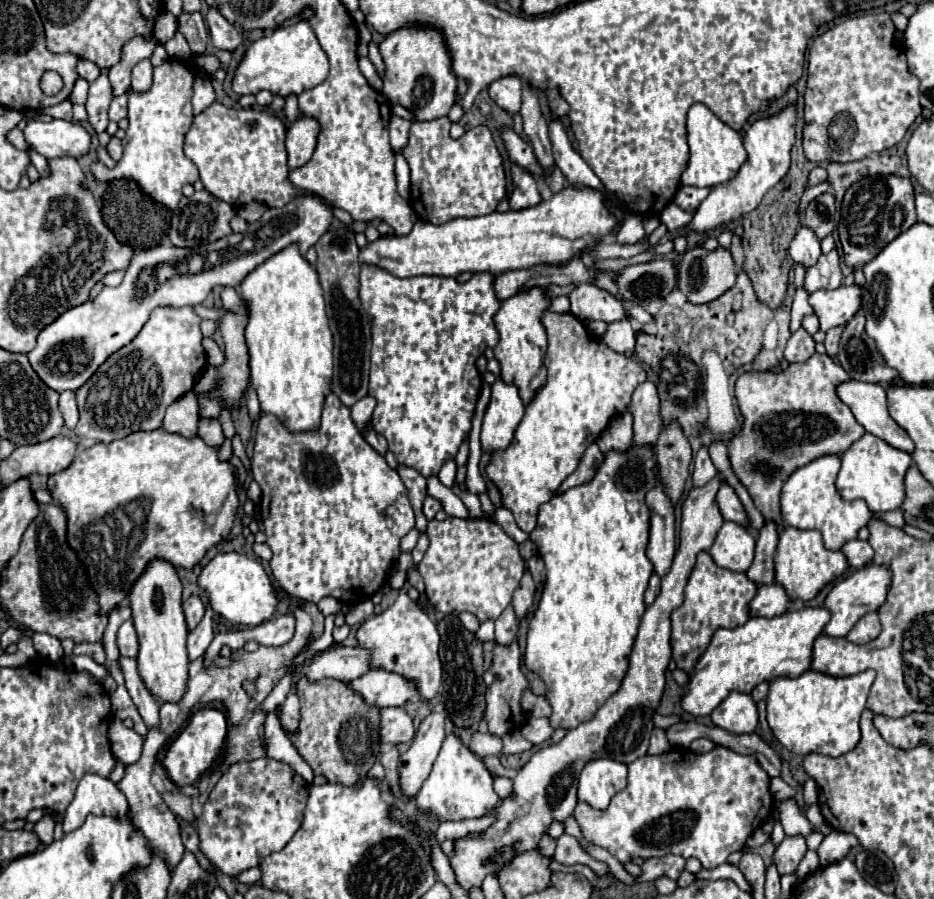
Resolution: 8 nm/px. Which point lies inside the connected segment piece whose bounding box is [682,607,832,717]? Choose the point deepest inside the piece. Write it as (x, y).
(738, 659)

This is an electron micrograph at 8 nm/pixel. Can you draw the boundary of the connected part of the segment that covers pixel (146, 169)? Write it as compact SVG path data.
M166 59L162 65L154 69L154 85L148 93L136 95L134 91L128 93L128 129L124 137L124 155L116 163L116 167L100 167L90 165L92 175L98 181L112 181L130 177L138 183L142 193L152 197L156 203L164 205L166 209L176 209L178 201L182 199L182 187L192 185L198 181L196 165L184 155L184 135L192 125L192 83L194 73L186 63L176 59Z

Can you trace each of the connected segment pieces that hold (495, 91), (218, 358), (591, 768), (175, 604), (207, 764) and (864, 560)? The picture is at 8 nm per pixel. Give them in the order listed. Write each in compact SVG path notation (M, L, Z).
M514 75L498 79L494 83L490 83L488 87L490 97L494 99L494 103L504 109L510 115L516 115L520 111L522 105L522 81Z
M204 337L204 339L202 339L202 347L204 347L204 353L206 353L208 363L212 363L212 365L220 365L220 363L224 363L224 353L222 353L220 347L214 343L214 339Z
M596 759L584 767L578 781L578 801L606 809L610 799L626 787L628 767L614 759Z
M154 559L144 575L134 583L130 595L132 619L138 631L140 651L138 651L138 673L146 689L160 699L162 703L178 703L188 687L188 651L186 651L186 619L182 611L182 583L176 575L176 569L162 561Z
M218 709L196 711L192 715L190 723L186 723L186 727L180 731L180 735L176 735L176 739L172 739L172 743L168 745L168 751L164 755L164 767L168 771L168 777L178 785L196 783L198 777L206 769L210 769L218 763L226 733L228 733L228 721L226 721L226 715L222 711L218 711Z
M860 539L848 541L842 547L842 553L846 555L846 559L848 559L848 563L850 563L852 569L860 569L860 567L868 565L872 561L872 557L874 557L874 551L868 545L868 541L860 541Z

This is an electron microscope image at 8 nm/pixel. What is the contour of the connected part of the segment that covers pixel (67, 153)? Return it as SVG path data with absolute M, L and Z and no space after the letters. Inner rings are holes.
M32 119L28 121L22 133L28 149L34 149L46 159L82 157L90 151L88 131L72 121L52 119L50 123L44 123L44 121Z

